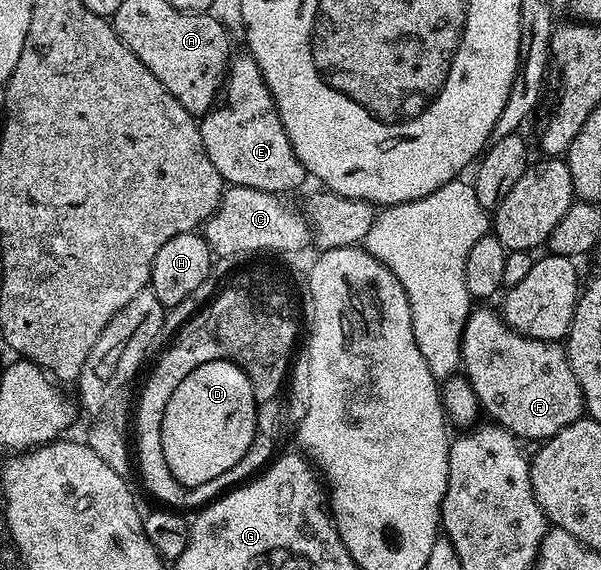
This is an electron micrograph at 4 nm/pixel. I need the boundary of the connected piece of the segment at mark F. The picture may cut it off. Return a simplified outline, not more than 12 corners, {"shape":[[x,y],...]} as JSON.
{"shape":[[473,309],[462,374],[521,440],[585,417],[560,342]]}

